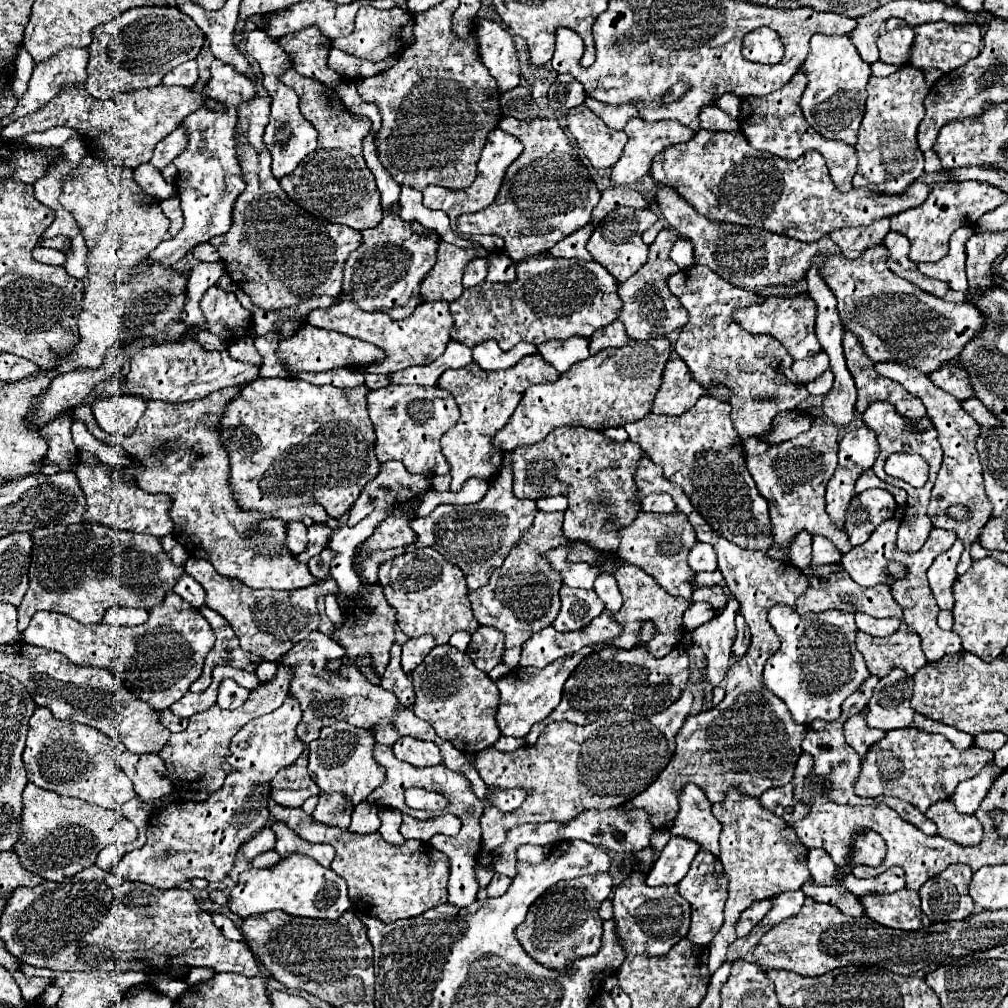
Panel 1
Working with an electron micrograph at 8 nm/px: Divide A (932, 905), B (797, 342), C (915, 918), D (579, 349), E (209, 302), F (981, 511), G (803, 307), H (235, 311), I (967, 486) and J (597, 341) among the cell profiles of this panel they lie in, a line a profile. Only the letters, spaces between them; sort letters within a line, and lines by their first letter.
A
B G
C
D
E H
F I
J

